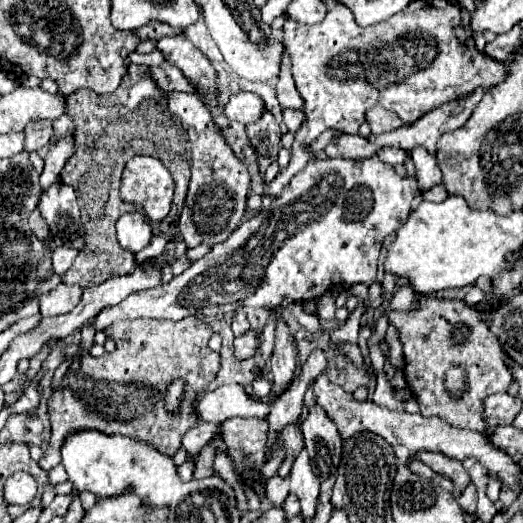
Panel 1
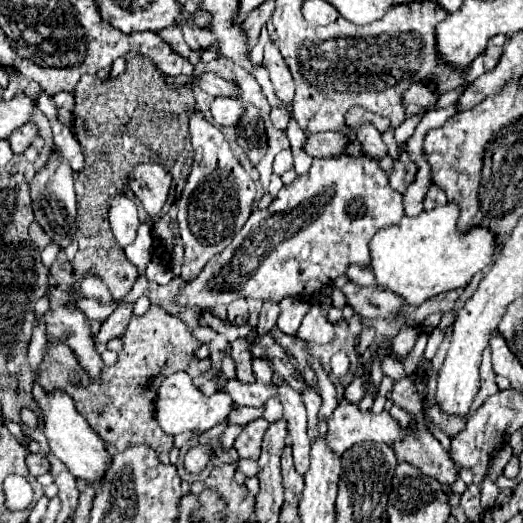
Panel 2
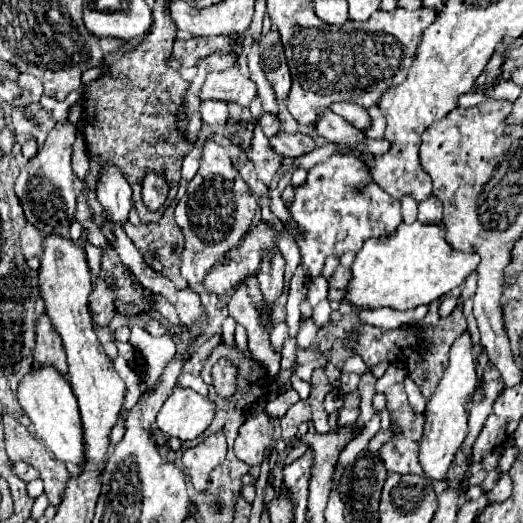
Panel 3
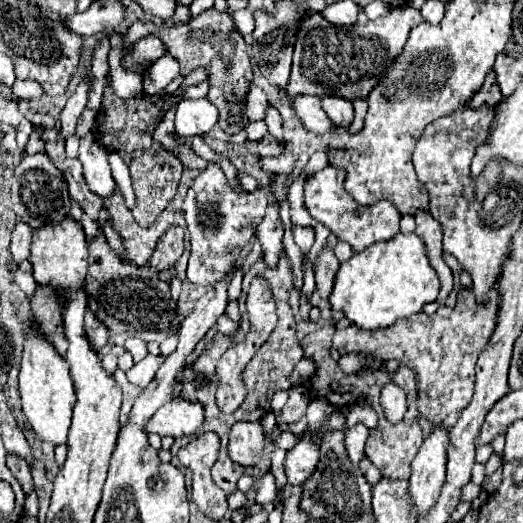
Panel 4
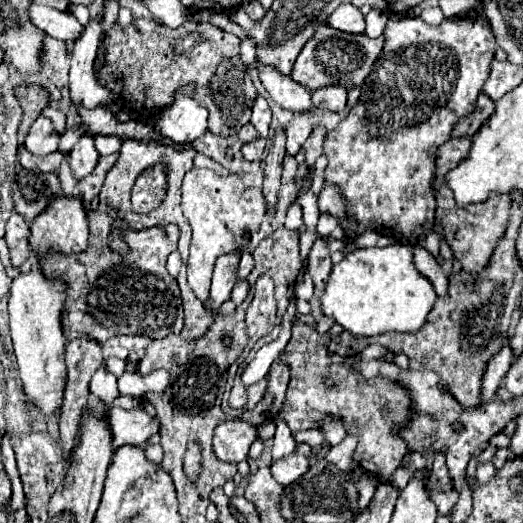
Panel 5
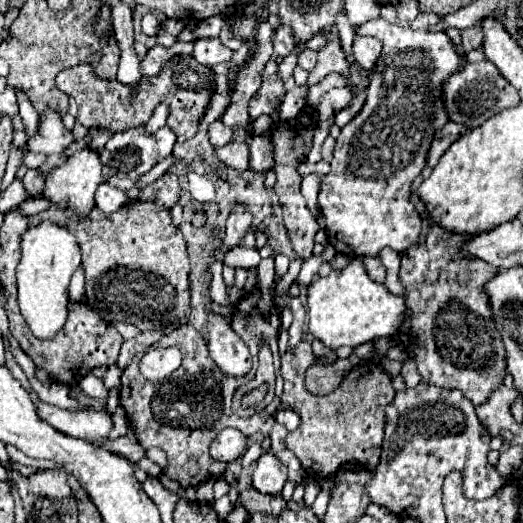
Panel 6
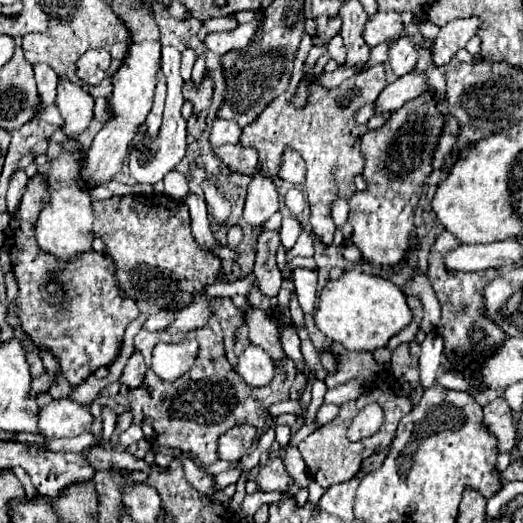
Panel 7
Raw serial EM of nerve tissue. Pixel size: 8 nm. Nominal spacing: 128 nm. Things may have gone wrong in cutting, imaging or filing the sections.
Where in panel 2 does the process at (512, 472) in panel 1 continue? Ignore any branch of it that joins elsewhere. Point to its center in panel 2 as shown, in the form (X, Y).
(347, 426)

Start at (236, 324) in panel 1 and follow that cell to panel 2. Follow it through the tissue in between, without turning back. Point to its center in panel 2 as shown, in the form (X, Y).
(240, 313)

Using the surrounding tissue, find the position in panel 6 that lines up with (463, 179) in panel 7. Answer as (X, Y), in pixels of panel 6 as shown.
(441, 180)

